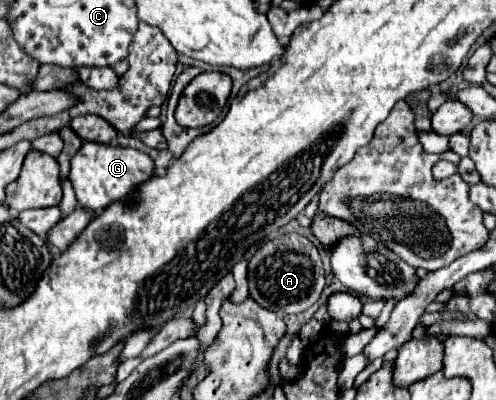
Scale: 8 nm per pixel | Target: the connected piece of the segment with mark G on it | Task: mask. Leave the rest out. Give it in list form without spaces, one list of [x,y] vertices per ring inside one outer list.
[[[84,142],[82,148],[72,158],[72,170],[70,170],[70,182],[76,192],[76,200],[82,208],[92,210],[100,214],[114,202],[128,204],[130,194],[150,180],[154,174],[154,162],[148,154],[134,150],[134,148],[122,148],[122,146],[108,146],[108,144],[96,144],[96,142]]]

